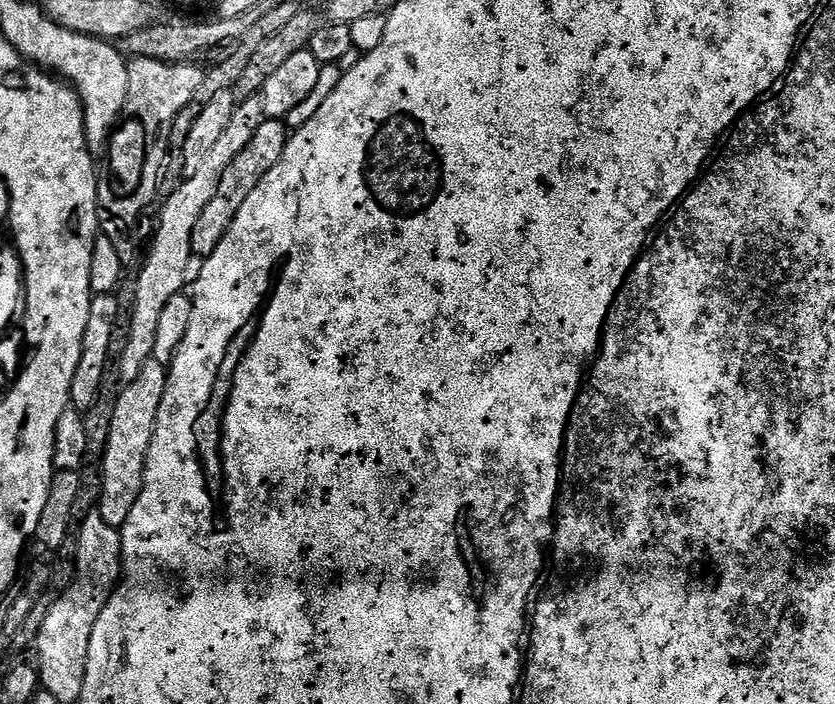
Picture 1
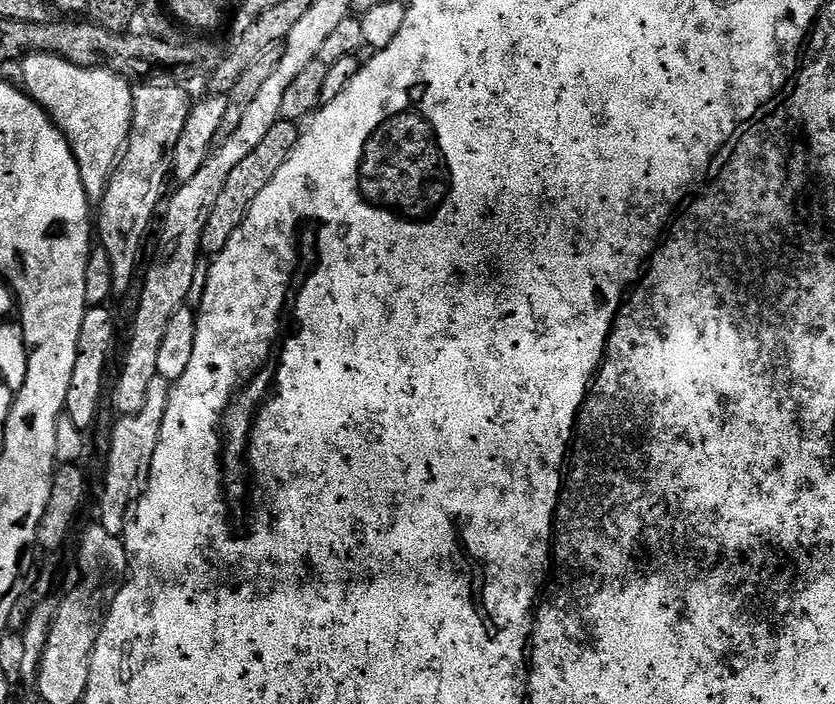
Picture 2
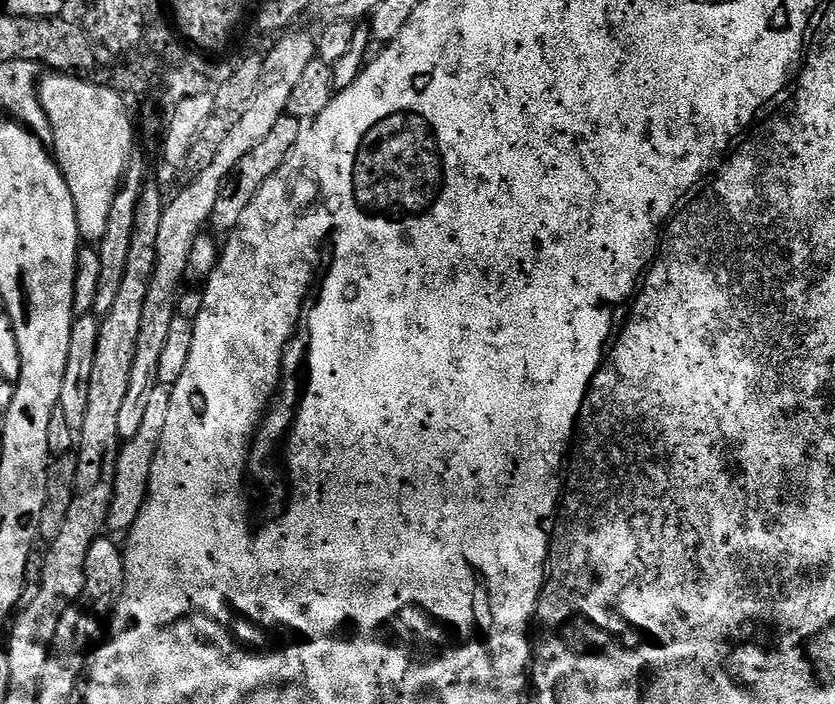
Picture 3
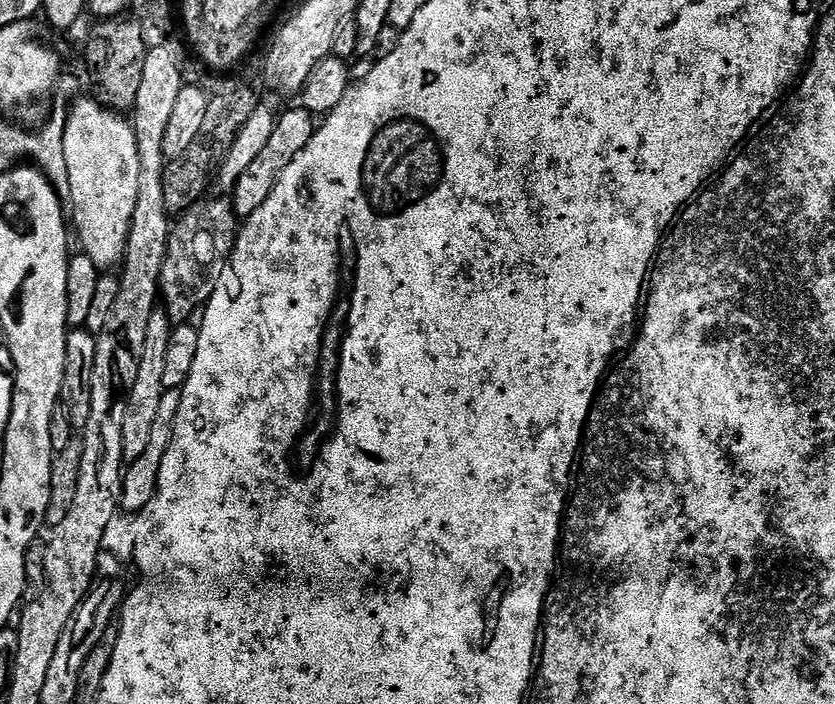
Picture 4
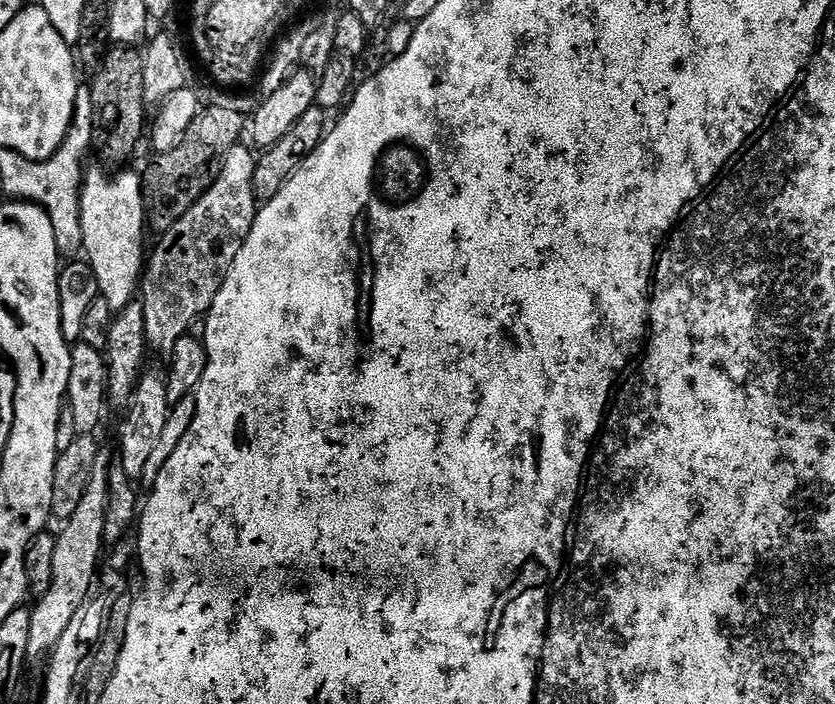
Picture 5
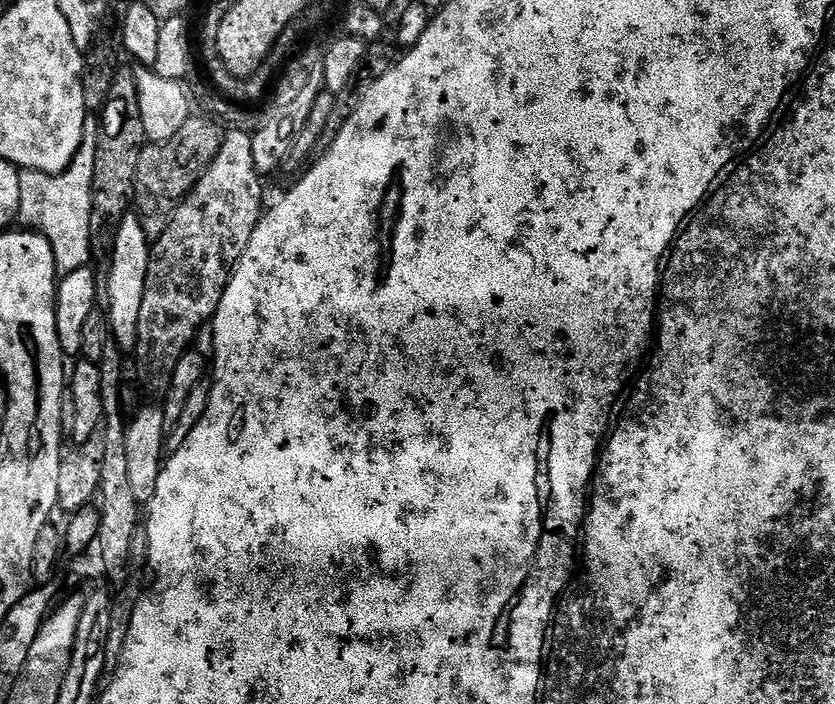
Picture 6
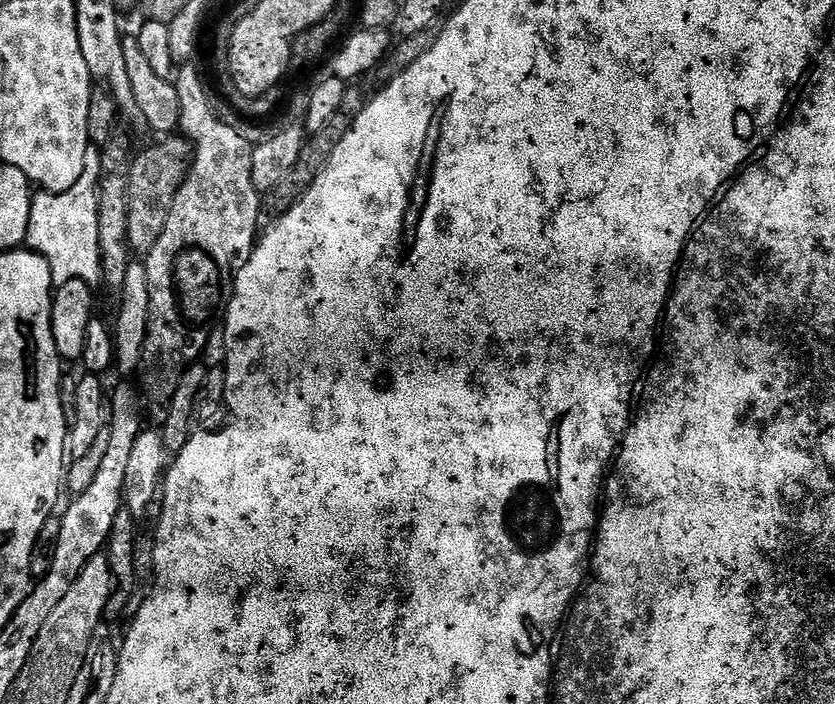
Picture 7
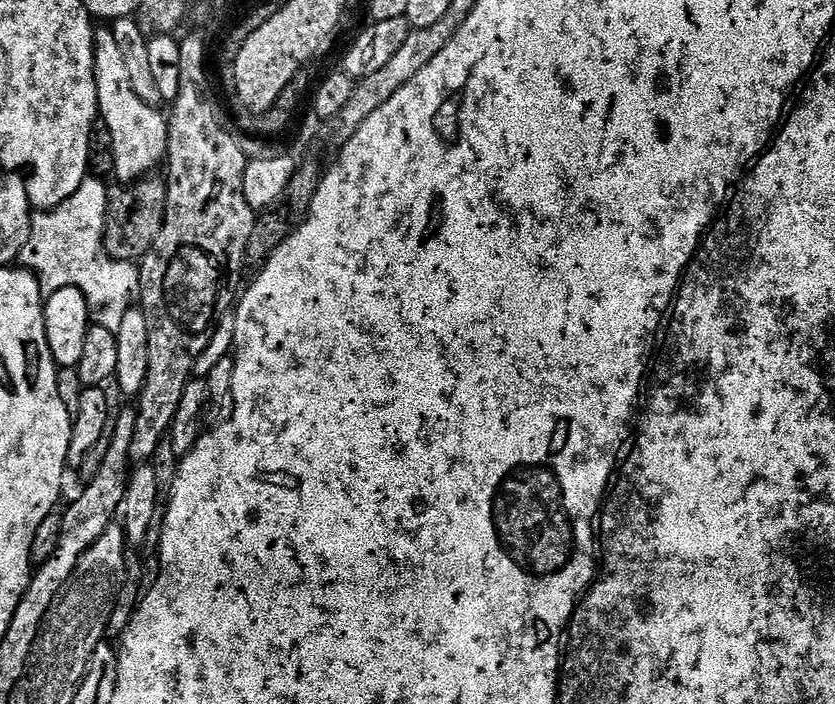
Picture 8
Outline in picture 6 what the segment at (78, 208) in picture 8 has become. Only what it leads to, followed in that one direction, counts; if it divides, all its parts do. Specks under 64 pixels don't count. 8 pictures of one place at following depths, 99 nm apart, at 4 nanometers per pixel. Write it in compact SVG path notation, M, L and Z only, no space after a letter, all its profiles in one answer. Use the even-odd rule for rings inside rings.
M89 114L83 124L82 146L79 147L64 171L58 174L26 170L20 172L17 221L21 227L39 232L50 242L59 275L87 267L90 254L92 255L91 245L94 235L92 231L92 186L98 132L99 119Z

